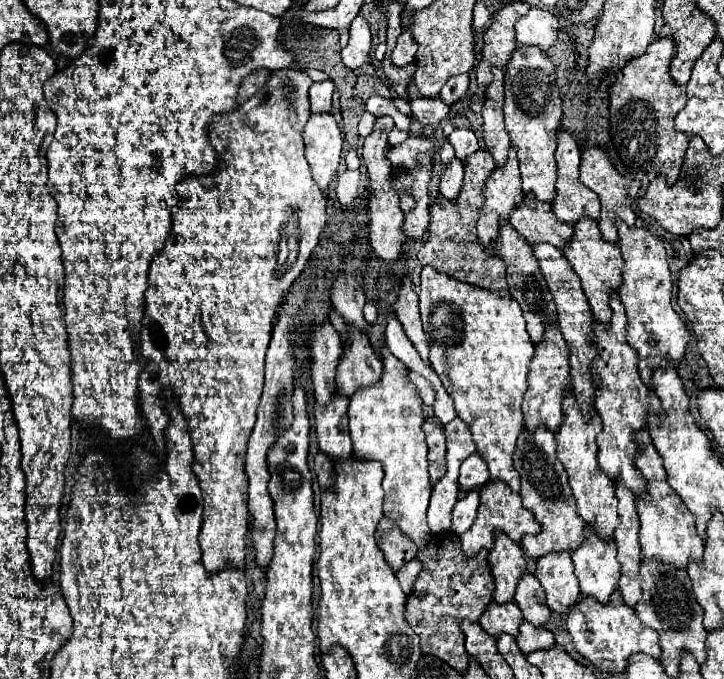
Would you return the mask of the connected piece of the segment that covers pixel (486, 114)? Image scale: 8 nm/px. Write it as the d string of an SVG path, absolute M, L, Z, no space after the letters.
M493 70L493 82L487 88L487 98L483 104L483 140L487 152L495 158L497 168L505 164L511 142L503 128L503 70Z

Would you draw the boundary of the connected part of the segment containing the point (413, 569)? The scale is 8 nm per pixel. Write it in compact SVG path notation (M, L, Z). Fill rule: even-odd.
M413 558L409 564L405 564L399 572L397 572L397 578L399 578L399 582L401 582L401 588L403 588L403 592L409 596L411 594L411 590L415 588L415 578L419 576L419 570L423 570L423 564L417 560L417 558Z

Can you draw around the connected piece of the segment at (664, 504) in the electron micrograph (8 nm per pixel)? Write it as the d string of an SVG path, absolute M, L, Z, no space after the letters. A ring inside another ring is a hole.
M641 432L635 436L635 440L637 440L639 448L643 448L643 452L635 458L635 466L647 478L647 494L637 500L637 514L639 514L639 522L641 522L639 542L641 542L643 558L659 560L659 562L671 564L675 568L687 568L691 560L701 562L703 560L703 542L695 530L693 514L687 510L687 506L675 494L675 490L667 484L663 460L659 458L649 434Z

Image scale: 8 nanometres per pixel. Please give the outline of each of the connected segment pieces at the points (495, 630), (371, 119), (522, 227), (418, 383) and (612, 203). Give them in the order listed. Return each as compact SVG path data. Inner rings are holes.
M491 602L491 606L483 612L483 616L479 620L481 628L489 636L493 636L495 640L501 634L517 636L521 622L523 622L523 614L521 614L521 610L515 602L509 602L509 604L503 604L503 606L497 604L497 602Z
M365 112L365 114L361 116L361 122L359 122L359 134L365 138L367 134L371 134L373 126L375 126L375 116L373 116L371 112Z
M531 194L523 198L523 204L511 214L509 222L527 240L529 246L543 242L555 248L565 248L573 236L573 226L559 222L551 206L547 202L535 200Z
M409 370L409 382L419 390L419 396L421 396L421 400L423 400L423 404L427 404L427 406L431 406L433 404L433 388L431 388L431 384L423 378L423 376L419 376L417 372L411 372Z
M589 148L583 152L583 158L581 158L581 182L591 188L599 200L601 200L601 220L599 220L599 228L601 228L601 234L603 234L603 240L609 242L609 244L617 244L619 242L619 236L617 236L617 218L621 218L627 226L635 226L637 222L637 214L633 210L633 202L637 198L637 192L641 188L641 182L637 180L631 180L631 178L623 178L615 168L613 164L609 162L607 154L599 148Z

